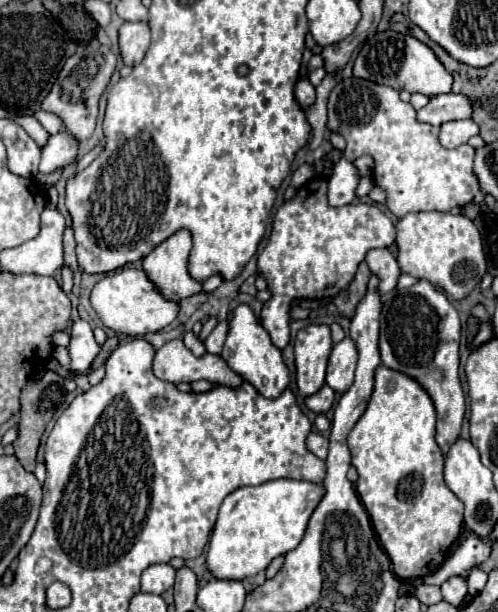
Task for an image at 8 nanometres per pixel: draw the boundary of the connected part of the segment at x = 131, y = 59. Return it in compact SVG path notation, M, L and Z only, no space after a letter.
M124 23L120 27L120 51L124 65L134 67L142 63L148 47L150 47L148 23Z

